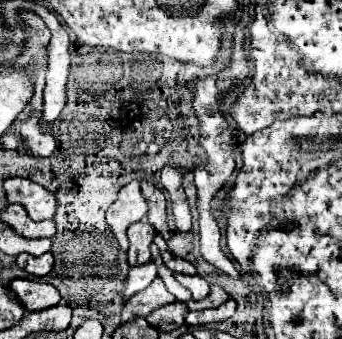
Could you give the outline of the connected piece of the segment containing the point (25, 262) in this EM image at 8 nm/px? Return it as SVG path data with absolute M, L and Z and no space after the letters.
M50 252L42 254L42 256L20 254L20 256L16 256L16 264L18 264L18 268L26 270L28 274L34 274L34 276L46 276L46 274L52 270L54 258L52 258Z

